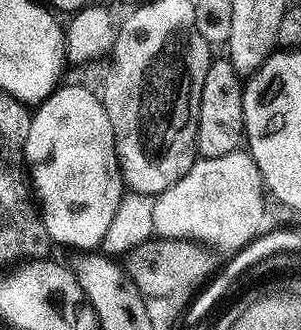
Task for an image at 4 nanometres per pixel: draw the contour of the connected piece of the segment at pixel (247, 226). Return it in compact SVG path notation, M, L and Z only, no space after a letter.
M246 149L225 156L200 157L177 184L155 198L155 234L160 238L190 238L220 251L236 252L264 229L263 194L265 198L263 177Z

